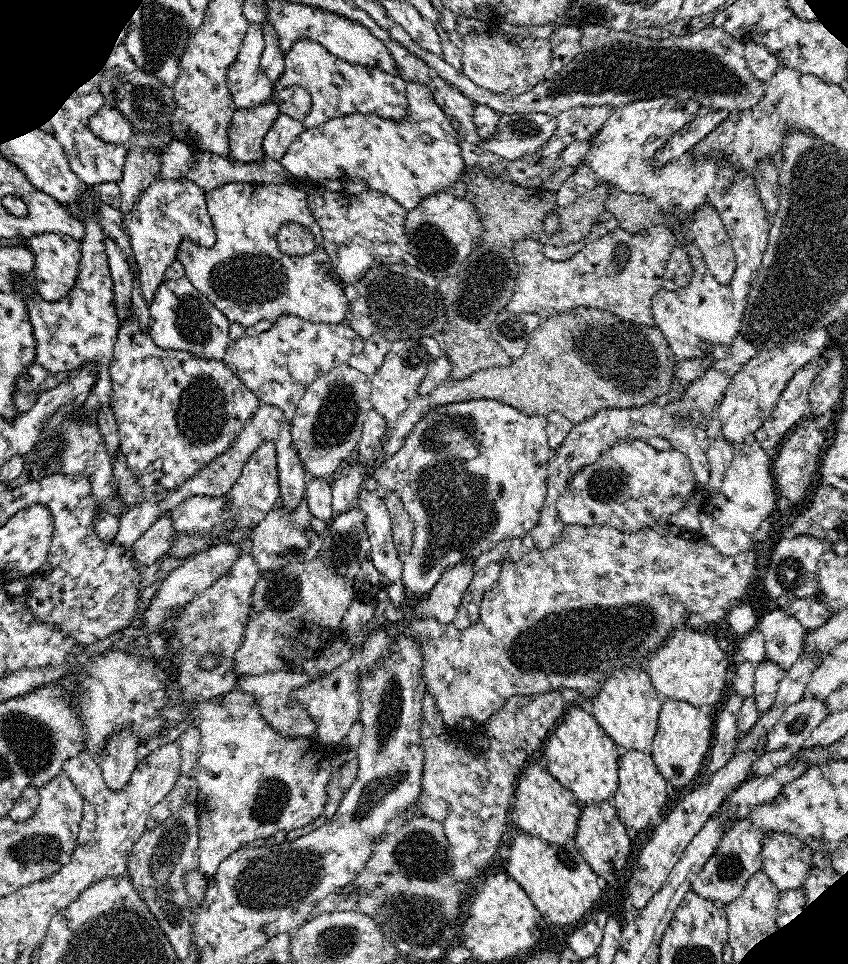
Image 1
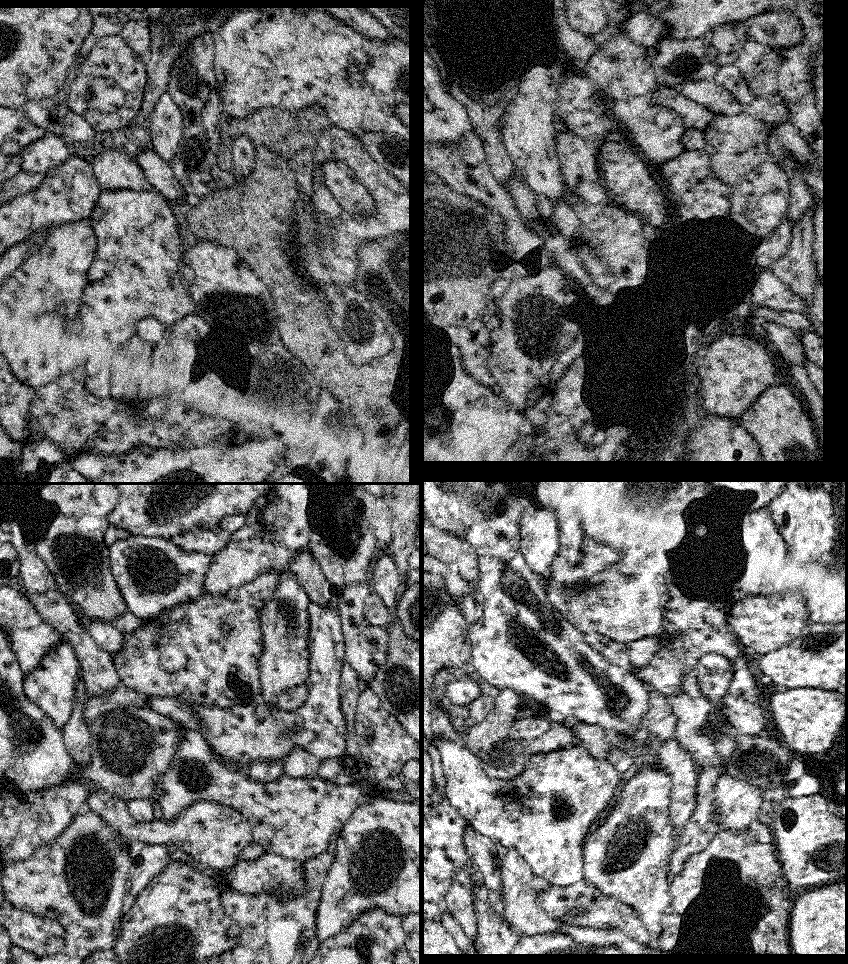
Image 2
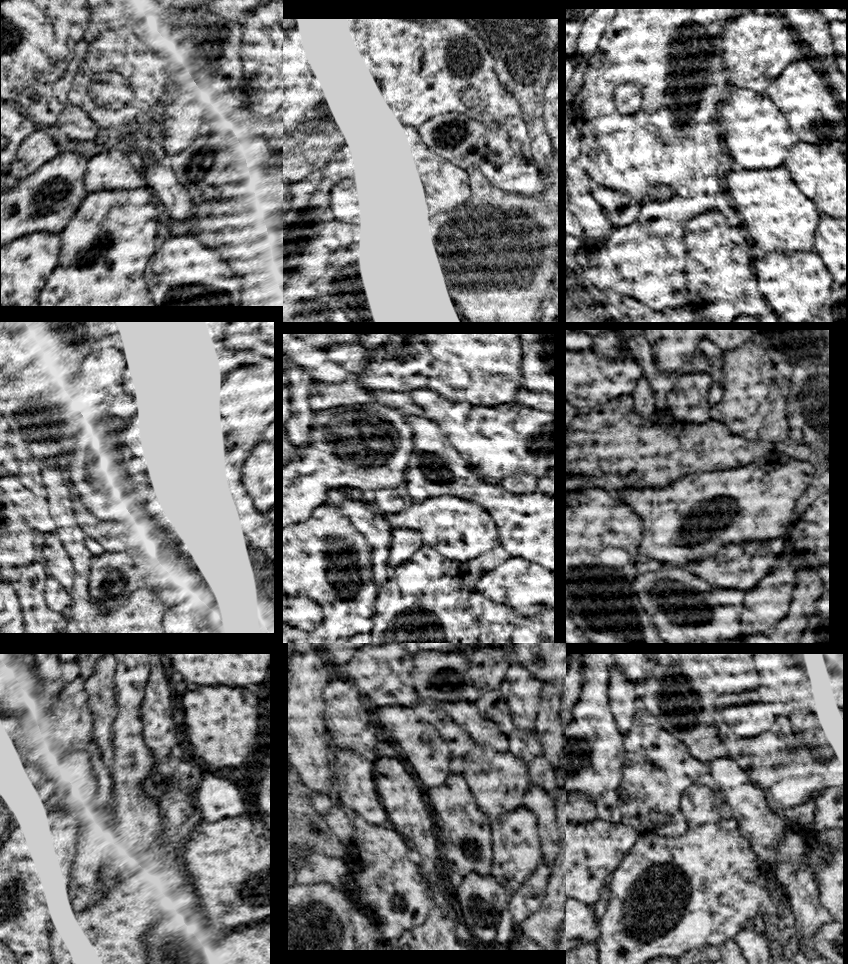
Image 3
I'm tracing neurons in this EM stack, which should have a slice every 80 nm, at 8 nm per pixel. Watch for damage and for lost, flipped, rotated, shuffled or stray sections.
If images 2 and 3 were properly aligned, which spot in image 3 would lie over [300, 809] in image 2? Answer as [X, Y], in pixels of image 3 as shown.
[545, 518]

